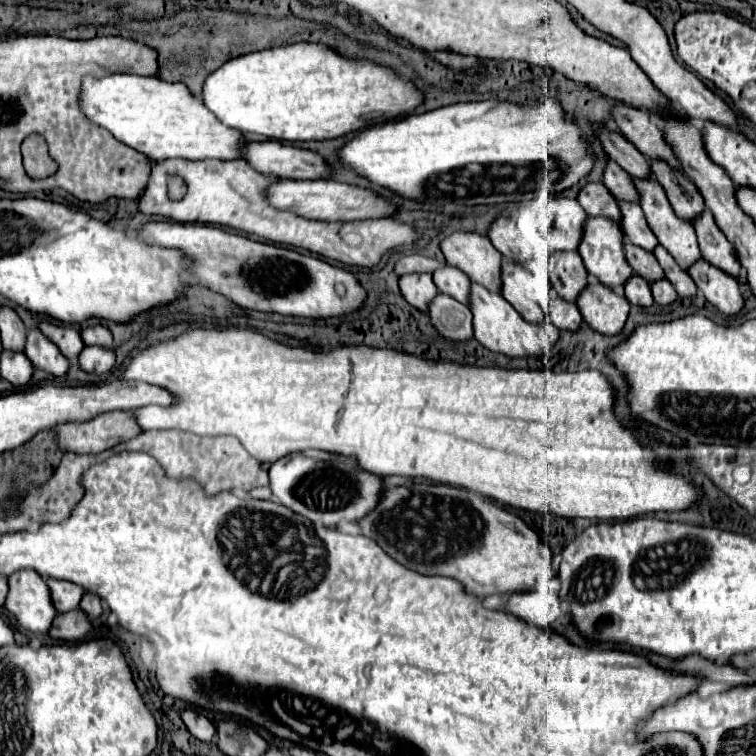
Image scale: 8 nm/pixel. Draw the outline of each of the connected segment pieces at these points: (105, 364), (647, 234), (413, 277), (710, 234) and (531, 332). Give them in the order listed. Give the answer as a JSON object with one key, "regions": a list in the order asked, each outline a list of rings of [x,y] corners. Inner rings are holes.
{"regions":[[[[101,345],[85,347],[79,355],[79,365],[89,373],[103,375],[115,365],[115,351],[111,347],[101,347]]],[[[617,201],[617,207],[621,211],[621,231],[625,235],[625,241],[633,243],[633,245],[639,245],[647,251],[653,251],[653,247],[657,245],[657,239],[653,235],[653,231],[649,229],[649,225],[645,223],[645,217],[643,217],[643,211],[637,203],[631,203],[631,201]]],[[[409,273],[403,275],[399,279],[399,289],[403,293],[403,297],[407,299],[407,303],[411,303],[413,307],[427,311],[427,303],[439,293],[431,273]]],[[[705,209],[703,215],[693,219],[693,227],[695,227],[695,233],[697,233],[697,241],[699,241],[703,259],[709,261],[715,267],[727,271],[729,275],[737,277],[737,273],[741,269],[739,259],[737,259],[731,243],[723,235],[723,231],[717,227],[711,211]]],[[[471,283],[469,309],[473,313],[475,339],[483,347],[487,347],[489,351],[495,351],[495,353],[503,353],[503,355],[509,355],[509,357],[539,355],[539,353],[551,351],[551,347],[555,345],[555,341],[559,337],[559,329],[553,327],[553,323],[549,323],[549,319],[545,323],[541,323],[541,325],[529,323],[513,309],[513,305],[509,305],[503,299],[503,295],[493,293],[493,291],[485,289],[483,285],[477,285],[477,283]]]]}

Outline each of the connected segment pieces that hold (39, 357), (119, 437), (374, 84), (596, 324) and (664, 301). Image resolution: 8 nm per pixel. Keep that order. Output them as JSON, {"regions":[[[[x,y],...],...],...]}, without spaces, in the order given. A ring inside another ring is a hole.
{"regions":[[[[37,327],[27,331],[25,355],[37,369],[43,369],[53,375],[65,375],[69,369],[69,361],[65,359],[65,355],[61,355],[59,347],[51,343],[45,335],[41,335]]],[[[109,411],[89,421],[61,423],[53,431],[57,447],[77,455],[97,455],[141,433],[129,411]]],[[[297,43],[229,59],[205,79],[201,101],[221,123],[241,133],[257,133],[277,141],[323,141],[403,117],[421,103],[421,93],[391,69],[365,61],[347,61],[323,45]]],[[[591,279],[577,297],[577,307],[583,319],[599,333],[617,335],[629,315],[629,301],[617,295],[611,287],[605,287]]],[[[657,279],[657,283],[649,283],[651,285],[651,293],[655,303],[659,305],[669,305],[677,299],[677,291],[673,289],[673,285],[667,279]]]]}

